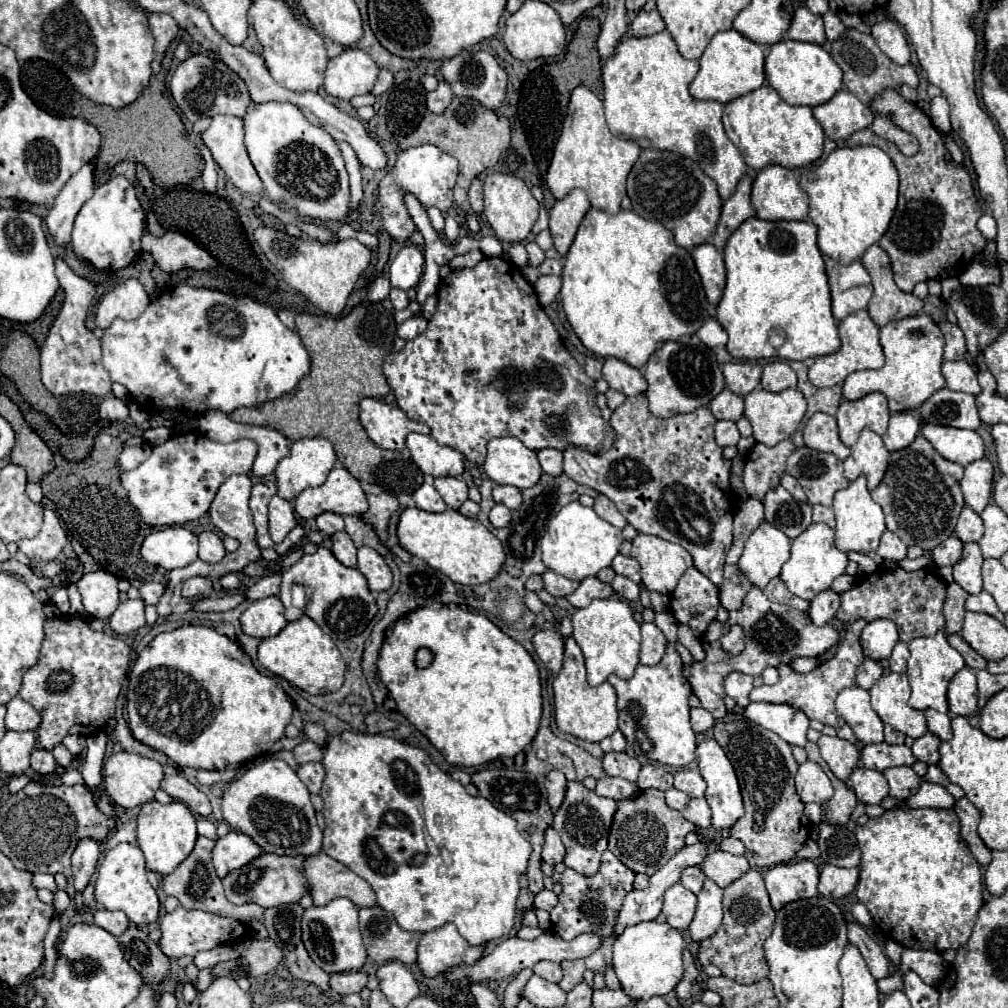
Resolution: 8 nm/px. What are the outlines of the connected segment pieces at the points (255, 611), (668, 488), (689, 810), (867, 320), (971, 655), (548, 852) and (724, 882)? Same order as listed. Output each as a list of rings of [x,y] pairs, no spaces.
[[[268,596],[252,602],[240,616],[242,630],[256,638],[276,636],[288,622],[284,618],[284,606],[276,596]]]
[[[644,394],[630,396],[626,402],[612,412],[610,424],[616,432],[616,440],[610,450],[600,454],[584,452],[582,448],[568,446],[564,450],[564,472],[584,484],[590,486],[604,496],[608,496],[620,514],[642,534],[652,534],[664,538],[668,542],[676,542],[684,546],[692,558],[694,566],[710,578],[716,586],[723,580],[724,558],[726,550],[732,544],[732,518],[734,506],[730,500],[730,468],[732,462],[724,458],[722,446],[716,444],[714,424],[716,418],[708,406],[700,406],[690,414],[676,414],[672,418],[658,418],[648,410],[648,400]]]
[[[692,798],[686,808],[682,810],[684,818],[688,818],[690,822],[694,822],[698,828],[708,828],[710,820],[712,820],[712,812],[710,806],[704,798]]]
[[[858,310],[856,314],[850,314],[848,318],[844,318],[840,322],[840,340],[842,340],[840,350],[836,354],[816,358],[816,364],[808,370],[810,382],[818,388],[828,388],[828,386],[844,382],[846,376],[856,372],[856,370],[868,370],[868,368],[884,366],[884,352],[882,352],[878,334],[880,334],[880,328],[872,322],[872,318],[868,316],[866,310]]]
[[[952,634],[952,636],[948,636],[948,642],[962,654],[962,658],[964,658],[964,662],[966,662],[968,668],[972,668],[972,670],[984,670],[984,668],[986,668],[988,662],[986,662],[978,652],[974,652],[974,650],[962,640],[960,634]]]
[[[548,828],[545,832],[544,840],[542,860],[544,860],[546,864],[550,864],[550,866],[554,866],[554,864],[562,862],[566,851],[564,844],[562,844],[562,840],[560,840],[560,836],[556,834],[556,830],[554,830],[554,828]]]
[[[724,850],[710,852],[702,862],[702,872],[714,880],[720,888],[726,888],[736,878],[744,876],[748,872],[748,860],[744,856],[734,856]]]

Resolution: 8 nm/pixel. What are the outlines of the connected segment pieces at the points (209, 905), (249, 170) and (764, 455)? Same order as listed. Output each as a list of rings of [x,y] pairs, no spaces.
[[[200,836],[196,840],[196,846],[190,852],[190,856],[172,874],[162,878],[164,894],[178,898],[180,906],[186,908],[186,910],[204,910],[204,912],[212,912],[212,914],[218,914],[218,916],[228,916],[228,918],[234,918],[234,920],[240,920],[240,922],[250,922],[254,918],[262,920],[264,908],[260,908],[256,904],[236,906],[236,904],[226,900],[222,882],[216,876],[216,870],[214,870],[214,864],[212,864],[212,846],[214,846],[214,840]]]
[[[216,116],[210,128],[202,134],[204,144],[212,152],[216,164],[226,172],[230,182],[248,194],[264,192],[264,184],[256,174],[246,146],[244,122],[238,116]]]
[[[782,440],[768,448],[756,444],[744,466],[744,486],[752,498],[762,500],[764,494],[780,484],[780,474],[786,470],[786,458],[796,450],[792,440]]]

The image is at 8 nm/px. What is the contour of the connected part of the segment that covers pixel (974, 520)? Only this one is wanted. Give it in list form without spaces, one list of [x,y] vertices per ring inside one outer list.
[[[966,506],[958,518],[956,536],[962,542],[978,542],[982,538],[982,534],[984,534],[984,524],[982,524],[980,514],[976,514],[970,506]]]

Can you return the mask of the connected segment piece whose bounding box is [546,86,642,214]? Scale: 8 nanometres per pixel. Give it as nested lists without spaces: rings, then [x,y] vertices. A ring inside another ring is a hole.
[[[588,86],[574,88],[570,96],[568,116],[562,126],[562,134],[556,142],[554,156],[548,168],[546,184],[554,198],[564,198],[570,190],[586,190],[590,204],[604,212],[620,212],[620,200],[626,194],[626,178],[638,160],[642,148],[634,140],[616,138],[604,120],[604,104]]]

